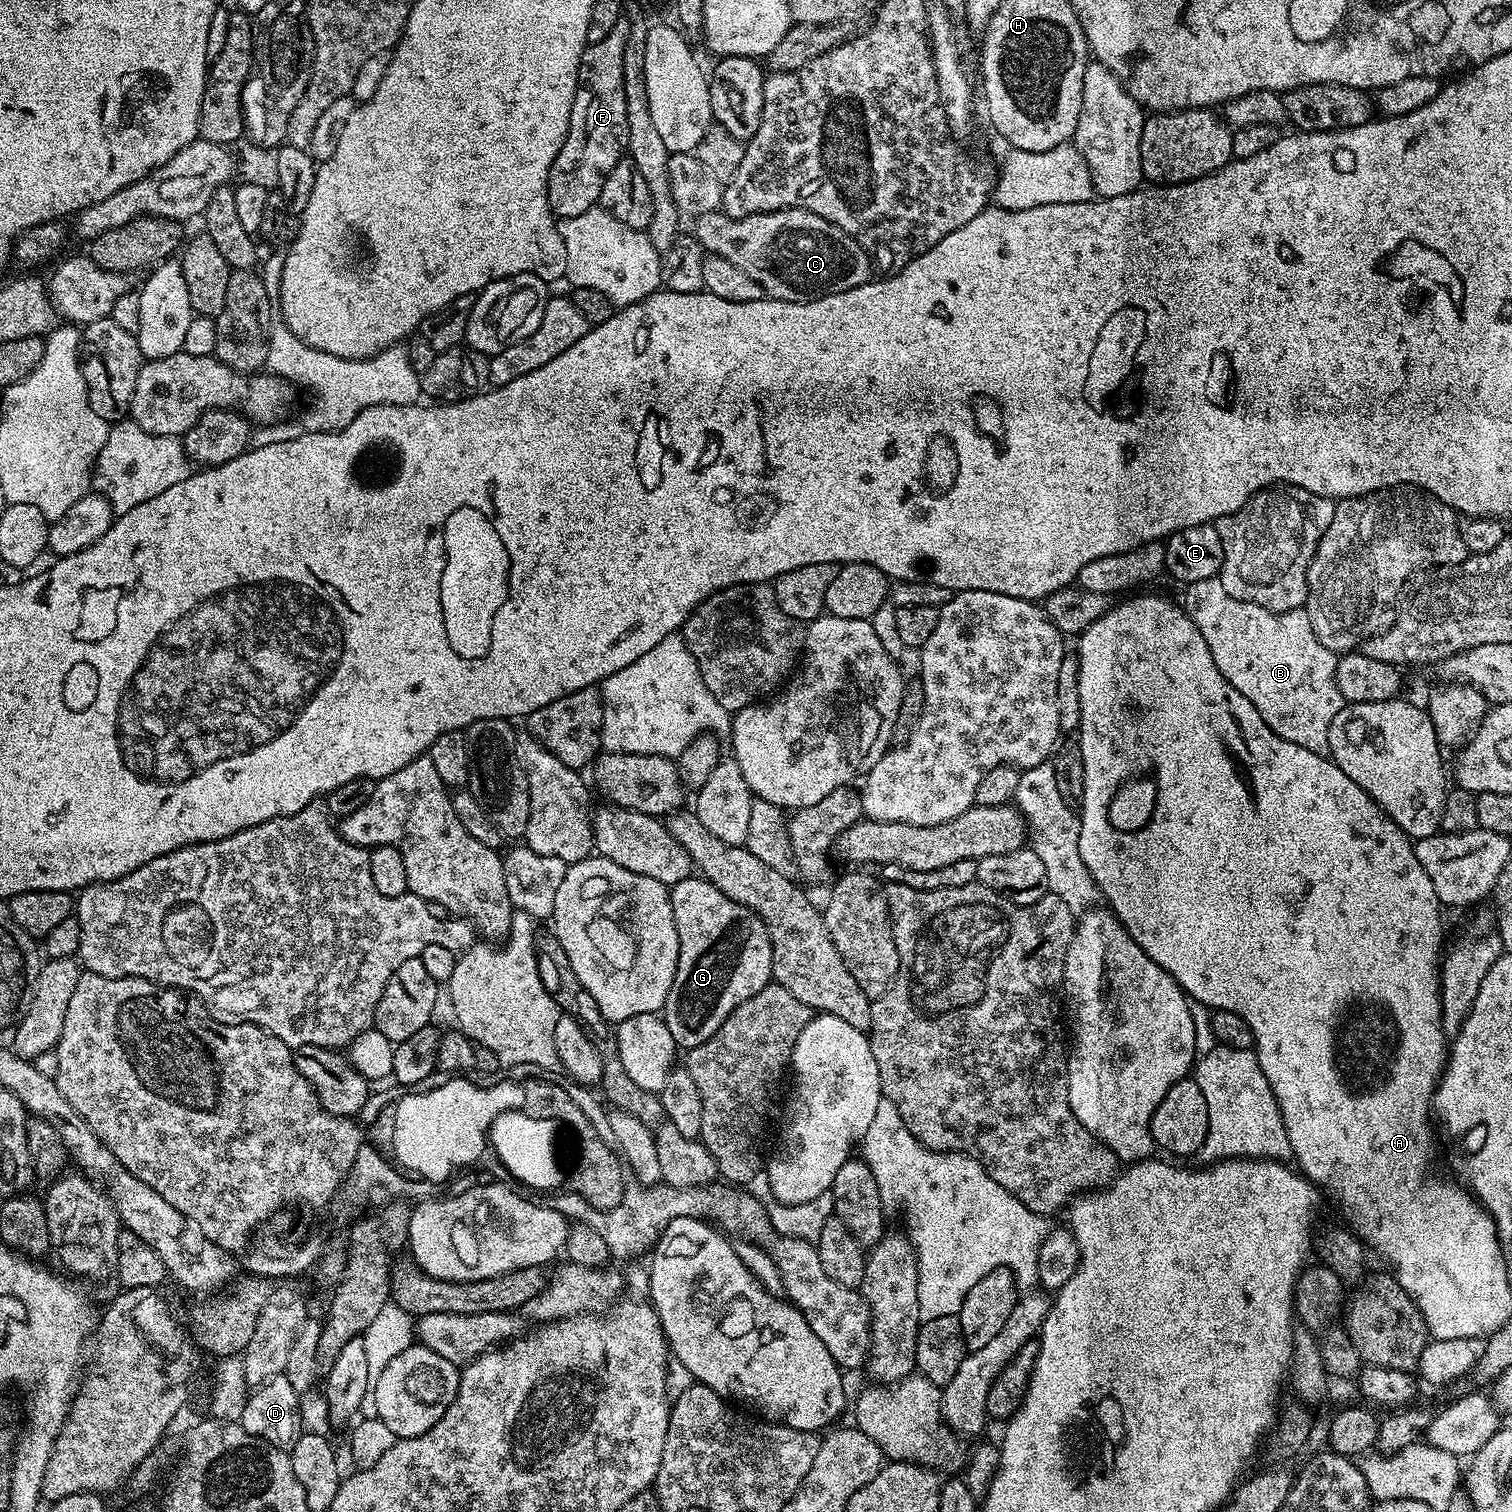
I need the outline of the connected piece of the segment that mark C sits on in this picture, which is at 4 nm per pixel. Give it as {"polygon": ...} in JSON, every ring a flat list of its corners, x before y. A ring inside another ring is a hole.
{"polygon":[[804,208,759,212,746,218,730,218,722,210,717,210,695,217,694,224,694,235,704,247,705,253,726,258,726,262,738,266,738,270,750,274,750,278,762,286,765,297,774,300,806,302,820,296,854,290,868,283,874,272,872,257,850,234,846,234,846,230]]}

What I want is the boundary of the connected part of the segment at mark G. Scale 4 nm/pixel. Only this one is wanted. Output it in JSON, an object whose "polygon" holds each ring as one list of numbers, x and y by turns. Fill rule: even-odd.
{"polygon":[[693,874,671,885,674,930,678,930,678,966,662,1019,681,1049,702,1046,746,998,773,983,770,934,746,906,726,898,710,881]]}

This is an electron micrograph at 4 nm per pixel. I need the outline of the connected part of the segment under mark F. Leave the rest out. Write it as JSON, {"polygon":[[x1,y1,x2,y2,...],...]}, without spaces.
{"polygon":[[627,19,614,22,614,30,602,38,602,42,594,42,584,49,578,70,576,97,570,110,570,126,566,134,566,142,562,142,562,150,558,150,558,158,554,158,554,166,550,166,548,179,548,205,552,215,557,218,574,218,578,214,586,214,586,210,597,207,602,194,602,186,620,160,625,159,628,150,628,127,626,126,626,90,622,86,622,53,626,51,626,34,630,34]]}

